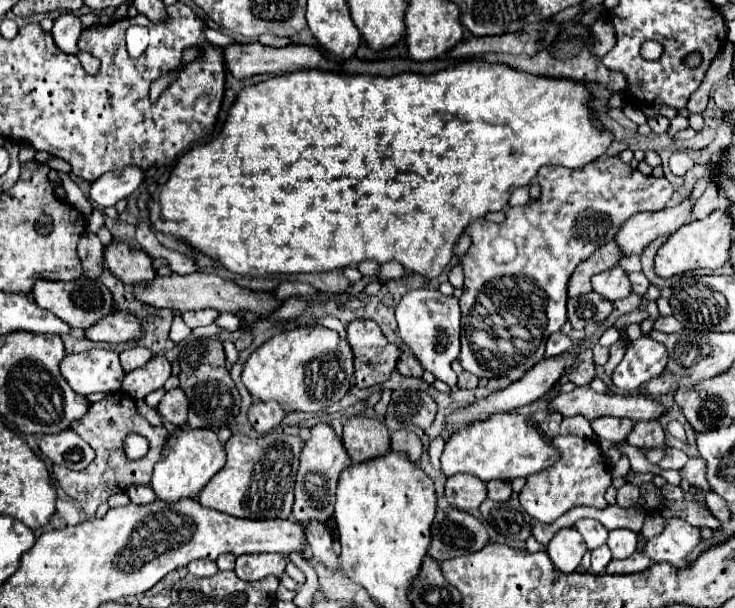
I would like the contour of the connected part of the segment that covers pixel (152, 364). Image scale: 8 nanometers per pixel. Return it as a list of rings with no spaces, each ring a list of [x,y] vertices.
[[[153,356],[143,368],[137,368],[123,378],[123,392],[135,400],[143,400],[149,392],[161,388],[171,374],[171,364],[163,356]]]

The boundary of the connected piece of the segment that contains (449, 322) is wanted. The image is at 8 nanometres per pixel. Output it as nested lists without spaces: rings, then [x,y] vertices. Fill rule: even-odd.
[[[413,290],[407,292],[395,308],[399,334],[411,348],[417,360],[437,380],[449,386],[457,384],[457,376],[451,370],[451,362],[459,356],[459,334],[461,334],[461,310],[455,296],[443,296],[439,290]]]

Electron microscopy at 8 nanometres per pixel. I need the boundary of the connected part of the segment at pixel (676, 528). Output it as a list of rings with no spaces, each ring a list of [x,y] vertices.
[[[681,518],[665,520],[665,528],[659,536],[651,538],[643,546],[643,554],[651,558],[653,564],[669,562],[675,568],[689,566],[689,554],[701,542],[701,530],[687,524]]]

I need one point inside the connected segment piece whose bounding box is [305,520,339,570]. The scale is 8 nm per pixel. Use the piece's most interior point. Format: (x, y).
(320, 539)

